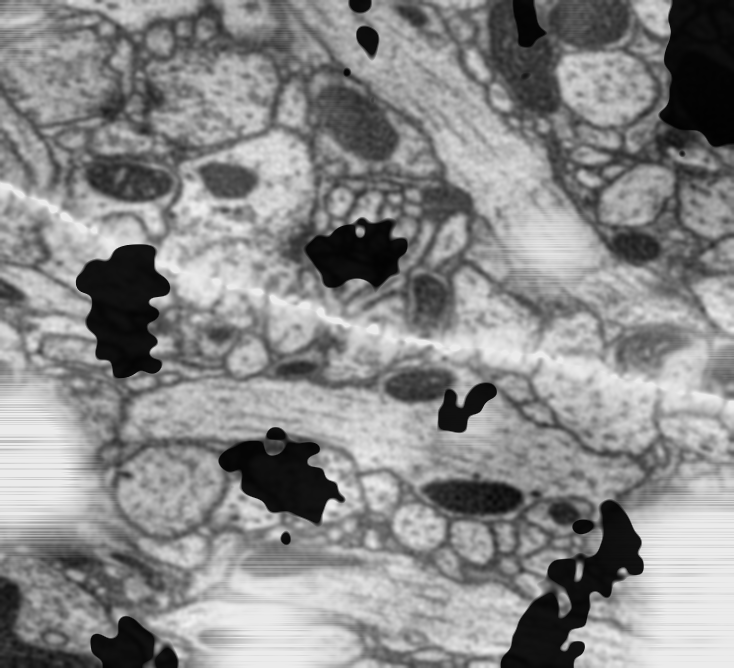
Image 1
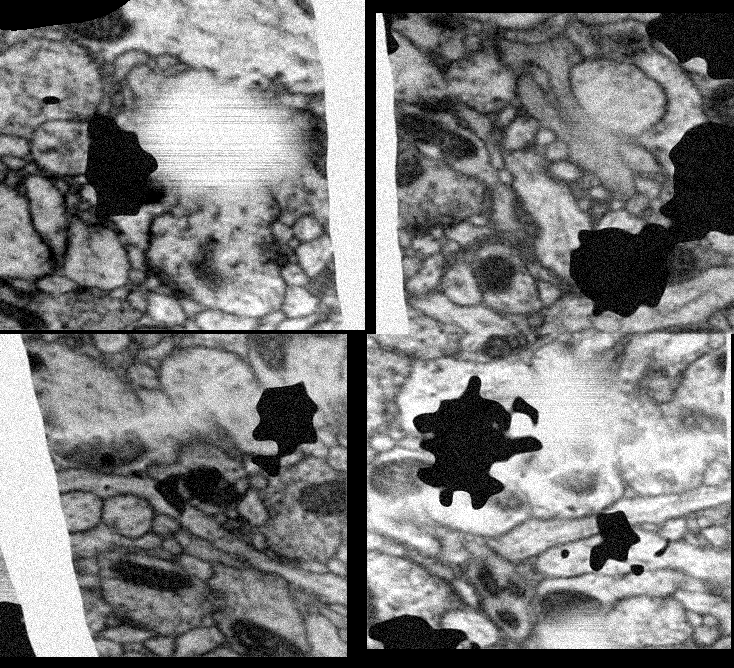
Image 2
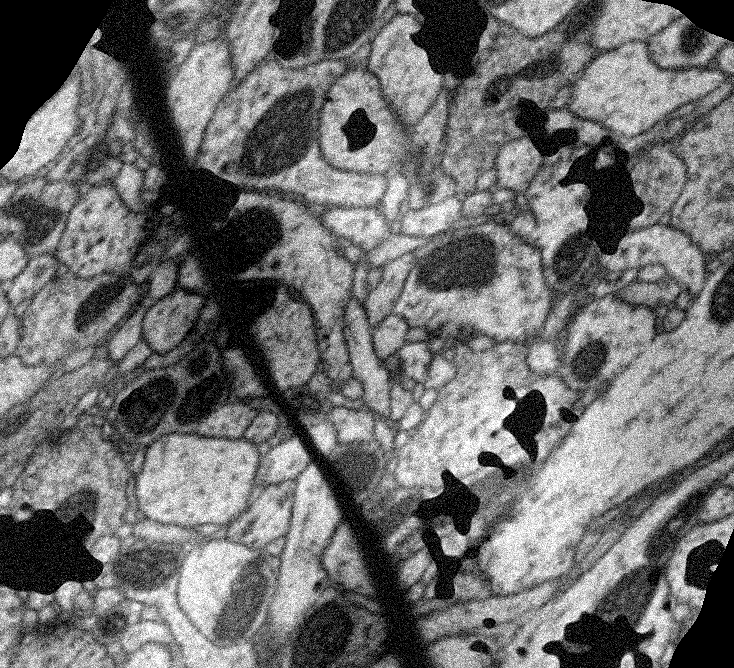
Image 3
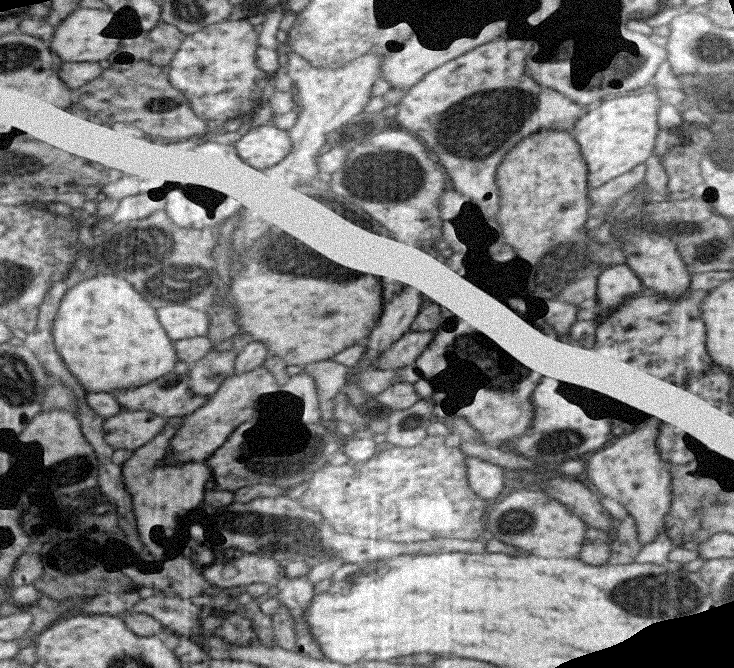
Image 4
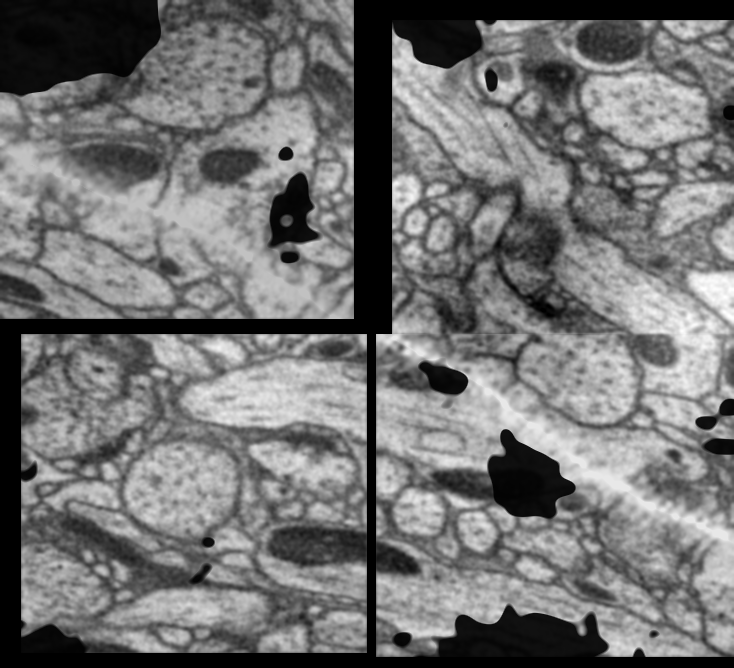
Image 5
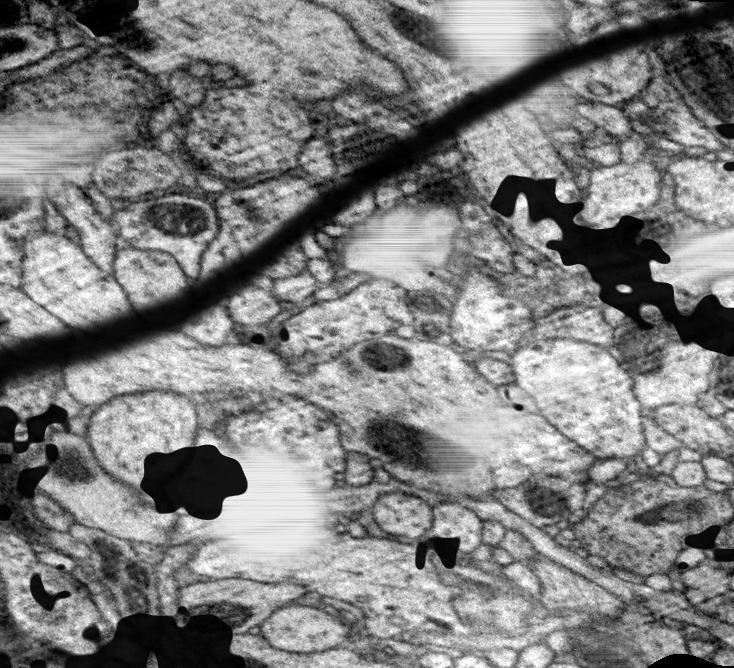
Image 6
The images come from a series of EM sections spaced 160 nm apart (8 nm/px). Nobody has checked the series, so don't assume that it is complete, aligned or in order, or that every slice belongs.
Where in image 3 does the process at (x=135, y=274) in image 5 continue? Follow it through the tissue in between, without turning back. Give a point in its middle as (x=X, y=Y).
(x=623, y=91)

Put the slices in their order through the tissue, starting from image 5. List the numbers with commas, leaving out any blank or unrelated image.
5, 1, 6, 2, 3, 4

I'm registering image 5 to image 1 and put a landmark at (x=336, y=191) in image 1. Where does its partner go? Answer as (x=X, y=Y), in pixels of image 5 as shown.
(x=326, y=175)

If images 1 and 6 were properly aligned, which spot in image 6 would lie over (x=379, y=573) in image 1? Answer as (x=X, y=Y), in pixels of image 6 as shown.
(x=359, y=557)

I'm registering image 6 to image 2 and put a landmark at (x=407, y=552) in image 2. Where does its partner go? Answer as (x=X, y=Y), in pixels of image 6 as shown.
(x=37, y=554)

